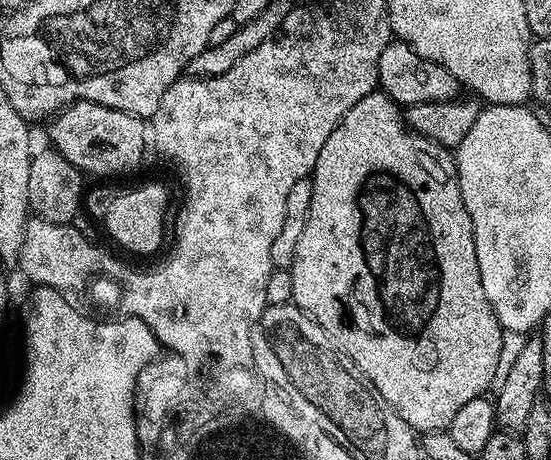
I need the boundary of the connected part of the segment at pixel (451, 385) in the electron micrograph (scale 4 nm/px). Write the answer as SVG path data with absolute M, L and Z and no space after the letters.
M377 89L361 97L361 101L357 101L357 105L353 105L353 109L341 117L337 129L329 133L329 141L321 145L317 165L309 178L313 185L313 201L309 205L309 217L305 221L305 229L301 229L301 241L297 241L297 253L289 269L293 277L294 306L304 316L312 315L315 318L314 326L347 354L349 361L357 365L360 373L412 430L416 433L448 430L461 405L469 405L469 401L486 396L491 383L493 387L496 382L495 374L501 361L505 334L481 285L481 269L477 269L477 249L473 241L473 222L462 201L456 156L448 148L411 130L400 104L394 103L383 90Z

